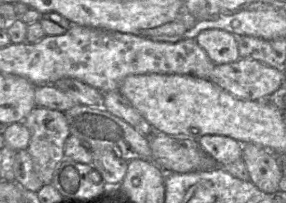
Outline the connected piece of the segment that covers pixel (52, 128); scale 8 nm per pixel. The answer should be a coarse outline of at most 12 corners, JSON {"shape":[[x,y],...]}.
{"shape":[[35,107],[22,121],[37,176],[51,184],[71,135],[65,114]]}

